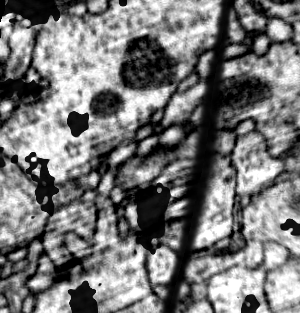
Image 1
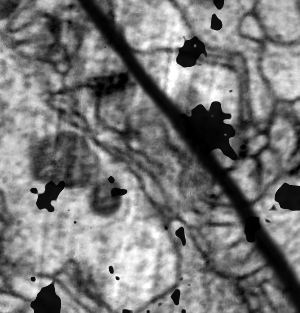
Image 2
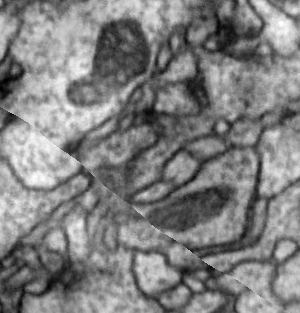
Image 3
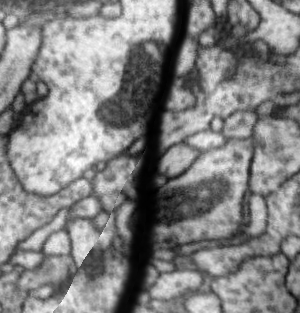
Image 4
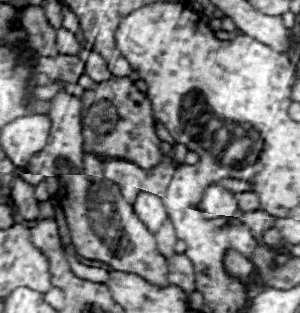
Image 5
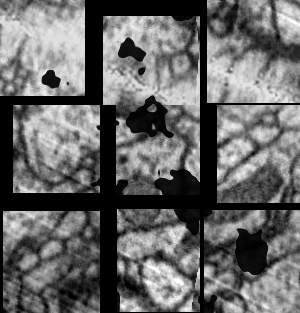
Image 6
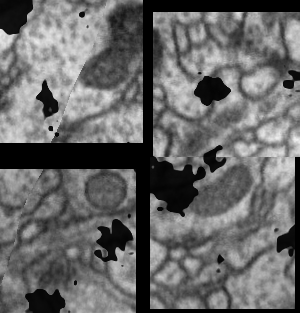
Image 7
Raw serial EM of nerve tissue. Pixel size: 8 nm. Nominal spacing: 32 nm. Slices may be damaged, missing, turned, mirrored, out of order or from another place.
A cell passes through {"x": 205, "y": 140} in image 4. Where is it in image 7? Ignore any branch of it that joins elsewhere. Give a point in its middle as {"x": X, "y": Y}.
{"x": 246, "y": 150}

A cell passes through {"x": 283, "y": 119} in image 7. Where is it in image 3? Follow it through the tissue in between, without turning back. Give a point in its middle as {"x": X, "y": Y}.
{"x": 246, "y": 134}

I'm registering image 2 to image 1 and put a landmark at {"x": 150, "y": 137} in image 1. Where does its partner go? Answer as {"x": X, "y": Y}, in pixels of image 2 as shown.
{"x": 141, "y": 163}

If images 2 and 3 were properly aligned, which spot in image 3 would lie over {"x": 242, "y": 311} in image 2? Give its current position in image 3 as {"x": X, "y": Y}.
{"x": 0, "y": 250}

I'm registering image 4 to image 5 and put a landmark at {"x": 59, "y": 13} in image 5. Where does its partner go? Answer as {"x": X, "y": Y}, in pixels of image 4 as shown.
{"x": 26, "y": 252}

